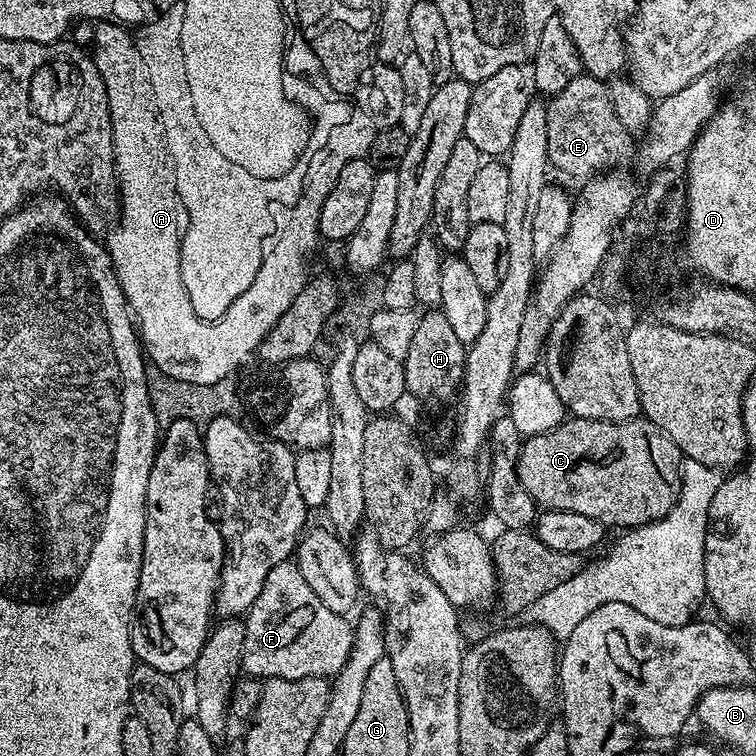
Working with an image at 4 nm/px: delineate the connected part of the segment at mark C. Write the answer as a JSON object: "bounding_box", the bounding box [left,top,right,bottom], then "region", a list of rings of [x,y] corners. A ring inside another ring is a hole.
{"bounding_box":[516,418,682,530],"region":[[[568,418],[556,428],[521,443],[516,474],[526,494],[544,510],[570,510],[586,514],[609,529],[631,530],[641,524],[661,520],[680,497],[682,453],[676,443],[649,420],[637,418],[622,422]]]}

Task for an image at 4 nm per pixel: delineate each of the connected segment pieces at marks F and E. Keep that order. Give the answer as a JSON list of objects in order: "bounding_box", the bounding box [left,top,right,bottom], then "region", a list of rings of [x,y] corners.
[{"bounding_box":[243,562,353,680],"region":[[[294,562],[274,566],[274,570],[270,570],[270,574],[266,574],[262,594],[258,594],[258,598],[246,613],[243,671],[247,675],[270,680],[297,680],[311,676],[333,678],[350,658],[353,625],[347,624],[344,620],[347,619],[341,613],[330,610],[330,606],[325,606],[322,598],[318,598],[318,594],[314,594],[314,590],[310,590],[310,585],[306,583],[306,578],[302,578],[302,574]]]},{"bounding_box":[547,74,634,178],"region":[[[581,74],[566,90],[551,97],[547,106],[548,163],[555,171],[557,168],[568,176],[592,178],[611,164],[624,164],[627,160],[629,163],[633,159],[634,137],[618,120],[605,81]]]}]

